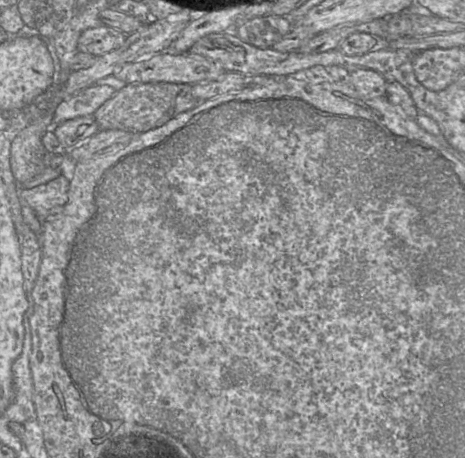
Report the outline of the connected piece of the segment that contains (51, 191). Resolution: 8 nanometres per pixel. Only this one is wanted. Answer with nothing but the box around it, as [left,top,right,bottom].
[19,174,70,225]

